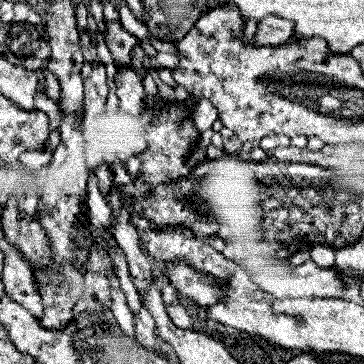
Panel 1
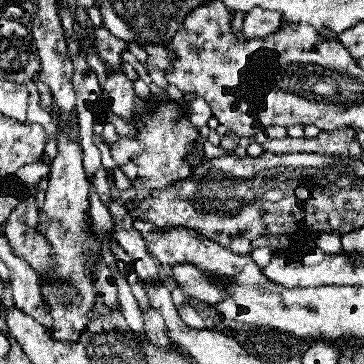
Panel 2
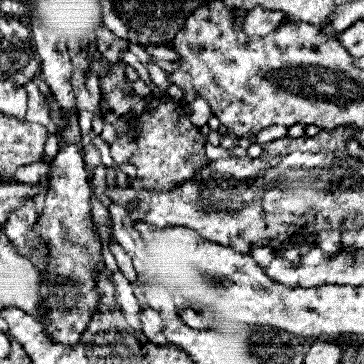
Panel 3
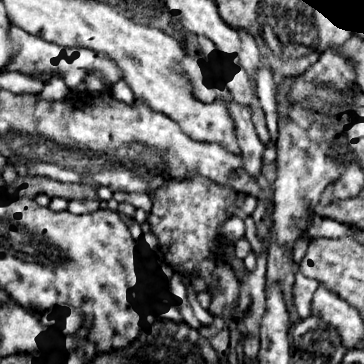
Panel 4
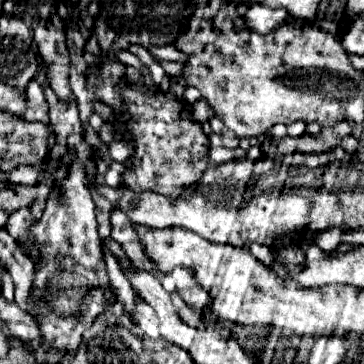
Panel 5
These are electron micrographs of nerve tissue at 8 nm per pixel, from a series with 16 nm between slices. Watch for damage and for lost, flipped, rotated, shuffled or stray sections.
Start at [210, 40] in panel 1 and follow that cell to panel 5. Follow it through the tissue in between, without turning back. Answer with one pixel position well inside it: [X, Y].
[253, 81]

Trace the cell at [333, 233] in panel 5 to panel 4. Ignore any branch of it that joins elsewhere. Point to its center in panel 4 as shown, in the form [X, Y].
[54, 89]

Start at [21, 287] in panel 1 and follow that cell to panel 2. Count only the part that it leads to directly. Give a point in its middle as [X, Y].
[26, 285]

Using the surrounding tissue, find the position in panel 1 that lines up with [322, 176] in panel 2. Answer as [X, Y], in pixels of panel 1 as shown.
[322, 188]

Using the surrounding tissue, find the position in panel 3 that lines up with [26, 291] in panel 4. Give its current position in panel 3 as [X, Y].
[305, 37]

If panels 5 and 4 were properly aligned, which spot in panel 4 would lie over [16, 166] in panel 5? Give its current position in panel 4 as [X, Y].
[339, 239]

